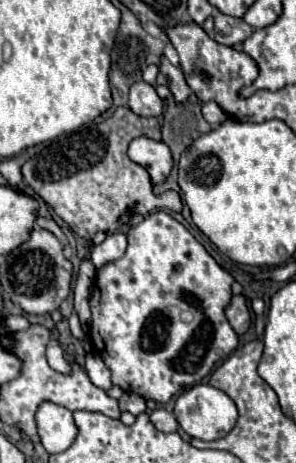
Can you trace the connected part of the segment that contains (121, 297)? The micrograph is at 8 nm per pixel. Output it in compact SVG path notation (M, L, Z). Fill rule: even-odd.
M165 212L149 214L143 222L131 226L127 230L127 242L123 258L97 268L95 290L89 298L91 326L87 336L93 350L97 350L111 370L111 382L115 386L139 394L145 400L169 402L181 388L201 382L217 360L237 348L239 338L225 316L233 298L231 286L235 278L207 254L185 226Z

